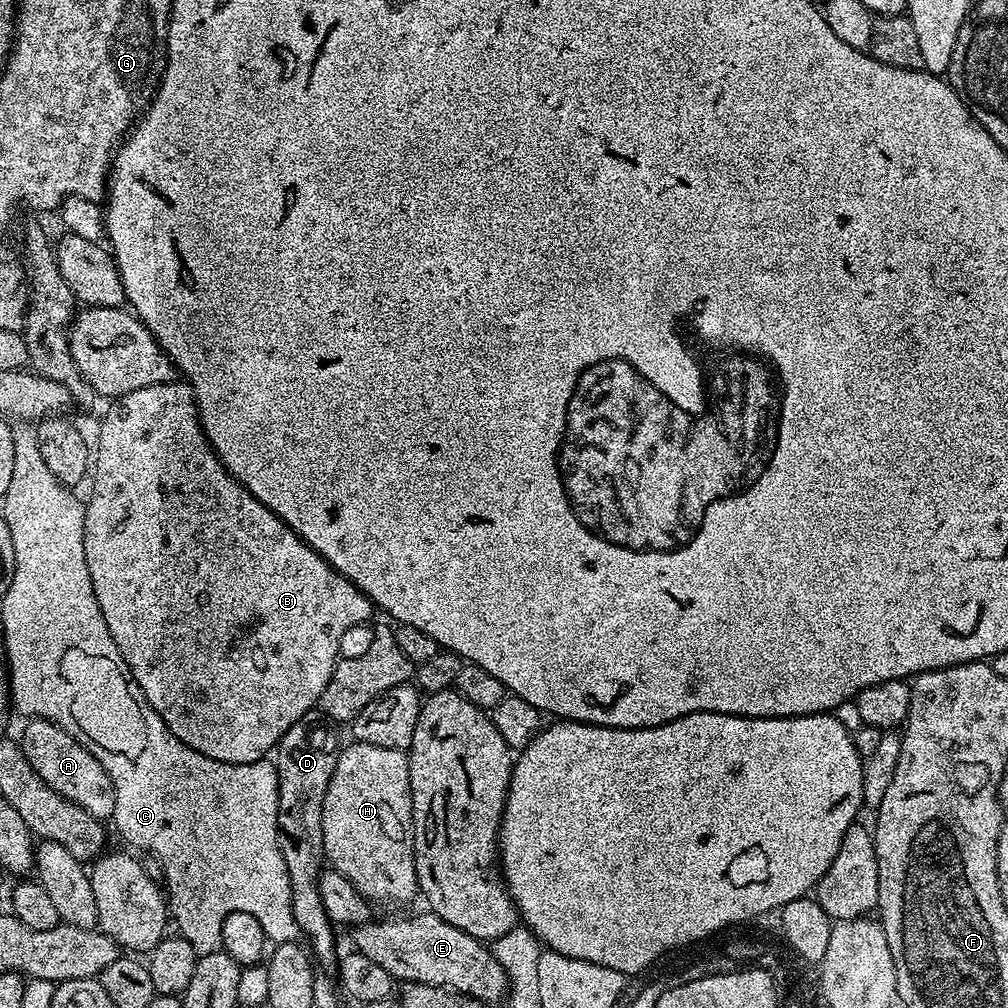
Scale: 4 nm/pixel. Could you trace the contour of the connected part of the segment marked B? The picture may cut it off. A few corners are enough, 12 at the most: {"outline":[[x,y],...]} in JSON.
{"outline":[[115,397],[86,570],[146,702],[258,762],[365,592],[226,470]]}

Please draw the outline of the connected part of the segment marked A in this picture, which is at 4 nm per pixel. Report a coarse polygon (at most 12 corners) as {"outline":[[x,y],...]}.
{"outline":[[32,718],[18,743],[38,778],[111,821],[102,762],[54,722]]}

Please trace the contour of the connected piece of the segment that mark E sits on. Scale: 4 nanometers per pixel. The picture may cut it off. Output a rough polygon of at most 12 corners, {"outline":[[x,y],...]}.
{"outline":[[431,910],[355,929],[393,981],[492,1006],[508,975],[491,949]]}

